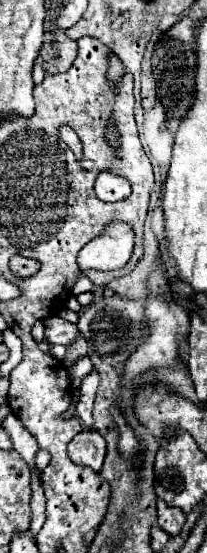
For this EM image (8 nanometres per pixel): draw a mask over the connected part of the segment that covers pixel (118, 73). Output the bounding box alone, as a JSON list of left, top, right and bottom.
[108,55,122,83]

